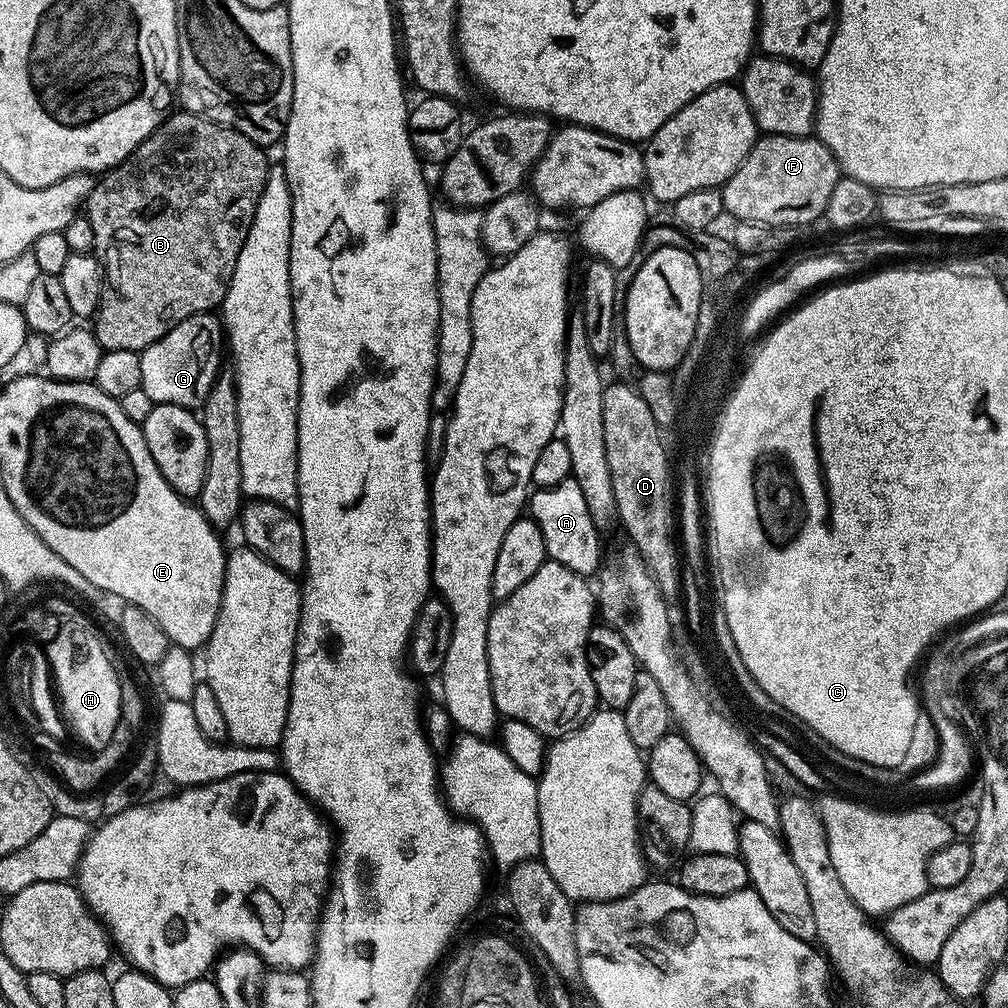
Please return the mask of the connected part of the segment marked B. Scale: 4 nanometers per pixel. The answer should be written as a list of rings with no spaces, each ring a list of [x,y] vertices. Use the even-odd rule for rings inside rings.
[[[187,110],[179,111],[173,111],[123,162],[103,173],[92,185],[92,193],[86,205],[86,215],[94,230],[95,251],[104,266],[104,289],[94,317],[96,323],[94,333],[97,343],[104,352],[134,350],[141,353],[154,342],[161,340],[171,328],[178,326],[178,322],[197,314],[211,313],[223,305],[224,296],[228,293],[234,274],[234,266],[238,262],[238,254],[254,222],[254,210],[258,206],[258,198],[262,198],[262,190],[266,186],[270,161],[264,157],[265,149],[261,145],[255,144],[253,140],[246,138],[240,132],[235,132],[232,128],[215,124],[205,116],[195,116],[193,112]]]

